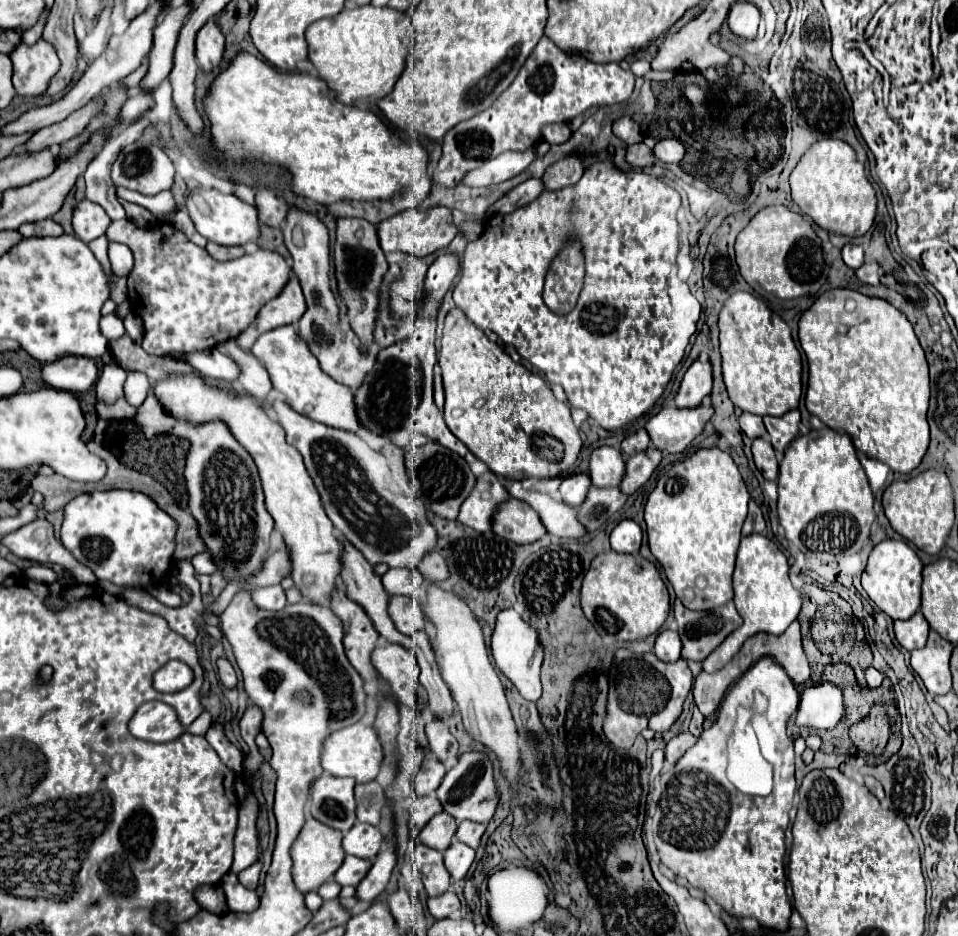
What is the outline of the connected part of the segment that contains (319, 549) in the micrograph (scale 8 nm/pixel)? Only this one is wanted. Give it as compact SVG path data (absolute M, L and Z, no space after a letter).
M193 373L167 375L151 385L151 393L159 399L163 411L175 419L189 421L193 425L203 425L217 419L223 421L231 435L247 449L259 469L267 511L275 519L275 527L291 551L291 579L295 581L295 587L301 589L305 599L327 605L341 571L341 541L321 505L319 493L303 465L301 453L287 443L283 427L265 415L261 403L251 393L243 389L225 391L221 387L211 387Z

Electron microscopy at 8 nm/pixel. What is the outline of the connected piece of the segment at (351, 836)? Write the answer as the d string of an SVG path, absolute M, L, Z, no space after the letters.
M357 814L353 829L349 833L345 833L345 837L343 837L345 853L357 855L363 859L373 859L379 853L381 843L383 843L383 835L381 835L379 827L357 821Z

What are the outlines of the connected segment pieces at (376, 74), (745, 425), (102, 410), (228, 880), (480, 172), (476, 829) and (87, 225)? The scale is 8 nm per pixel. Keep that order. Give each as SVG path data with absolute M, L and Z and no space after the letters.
M363 5L351 11L343 9L335 17L311 23L311 27L307 29L307 45L309 61L315 65L319 77L331 87L331 91L335 91L337 101L359 107L365 103L375 103L389 95L389 91L393 91L397 79L405 69L405 57L411 51L411 19L407 13L391 7Z
M743 413L743 415L739 417L739 425L741 425L741 429L745 431L745 435L751 437L751 439L767 437L767 431L765 431L765 425L763 425L763 417L759 417L759 415Z
M117 399L113 405L97 403L97 413L103 419L131 419L135 415L135 407L131 407L125 399Z
M227 873L223 877L223 883L221 883L223 891L225 891L225 897L227 897L227 907L229 911L255 911L259 907L259 897L255 891L249 891L245 889L239 881L237 881L237 875L235 873Z
M529 149L525 153L517 153L517 151L501 153L499 157L469 171L463 177L463 183L469 187L489 187L489 185L503 183L503 181L519 175L521 171L525 171L533 159L535 159L535 149Z
M463 821L463 823L457 827L455 837L457 837L461 843L469 845L471 849L477 849L477 847L479 847L479 841L481 841L481 837L483 837L483 833L485 833L485 827L487 827L485 823Z
M83 199L77 203L75 211L73 211L73 229L75 229L75 235L89 243L101 235L105 235L107 227L109 227L111 219L107 217L105 209L89 199Z

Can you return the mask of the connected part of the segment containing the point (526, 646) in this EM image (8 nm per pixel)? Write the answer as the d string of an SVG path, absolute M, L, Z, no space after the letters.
M505 609L497 615L497 625L495 625L493 639L491 639L491 651L493 651L493 659L495 659L497 667L513 681L513 685L519 689L519 693L527 701L535 703L541 697L539 671L541 671L541 663L543 663L543 647L539 647L535 629L531 629L517 615L515 609Z

